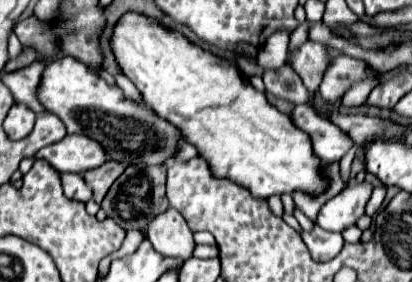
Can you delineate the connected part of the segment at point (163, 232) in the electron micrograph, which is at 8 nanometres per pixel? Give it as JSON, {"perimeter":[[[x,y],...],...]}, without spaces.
{"perimeter":[[[173,208],[163,212],[163,216],[151,220],[147,238],[157,248],[157,252],[163,252],[165,256],[189,258],[195,248],[193,230],[187,226],[185,218]]]}

